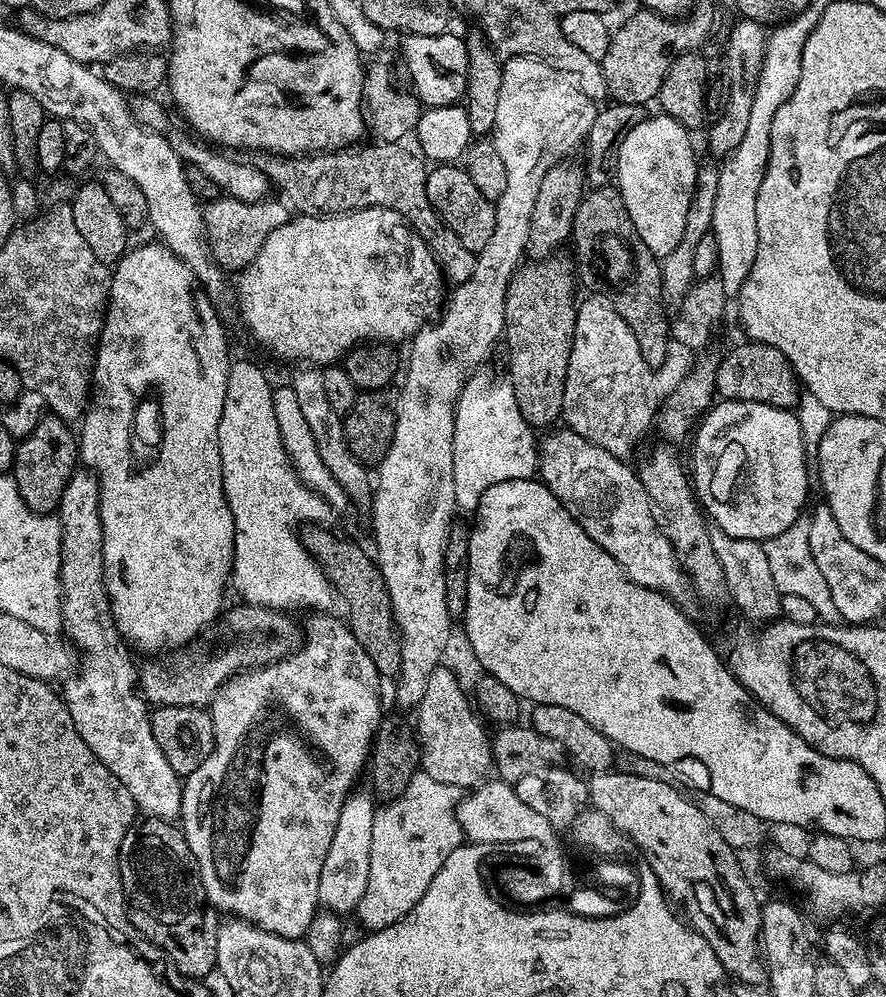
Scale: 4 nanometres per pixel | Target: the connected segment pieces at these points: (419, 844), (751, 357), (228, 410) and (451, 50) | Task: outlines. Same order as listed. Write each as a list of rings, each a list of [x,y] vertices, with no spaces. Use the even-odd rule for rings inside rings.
[[[420,770],[399,798],[377,807],[374,838],[370,838],[370,882],[366,886],[366,894],[362,894],[362,902],[358,902],[355,910],[355,915],[360,916],[368,932],[377,932],[398,922],[410,914],[414,906],[418,906],[418,898],[426,894],[426,886],[434,882],[434,874],[442,870],[442,862],[446,862],[446,858],[450,858],[452,851],[462,843],[462,833],[456,820],[456,808],[461,799],[461,789],[431,780]]]
[[[743,343],[730,349],[721,358],[720,364],[715,365],[716,396],[720,400],[745,400],[769,404],[775,408],[795,409],[800,403],[802,384],[782,350],[774,350],[774,346],[769,344]]]
[[[233,359],[228,366],[228,377],[226,378],[226,402],[222,406],[222,418],[218,422],[218,450],[222,454],[222,486],[226,494],[226,502],[230,506],[230,514],[234,518],[234,558],[232,559],[232,575],[230,577],[231,587],[236,587],[236,592],[240,595],[239,599],[245,604],[262,606],[263,608],[275,608],[277,610],[292,610],[296,605],[312,608],[308,610],[328,610],[332,600],[334,604],[334,589],[332,583],[324,577],[316,559],[304,549],[304,543],[300,540],[298,529],[307,525],[309,522],[324,522],[327,516],[330,516],[328,503],[321,496],[311,492],[307,486],[298,478],[286,450],[282,446],[282,434],[278,430],[278,417],[274,415],[274,398],[272,393],[274,384],[268,381],[268,376],[252,360]]]
[[[446,31],[437,36],[403,37],[404,64],[412,79],[411,87],[420,104],[428,108],[445,108],[447,104],[463,101],[468,91],[467,46],[460,36],[452,35],[451,31]]]

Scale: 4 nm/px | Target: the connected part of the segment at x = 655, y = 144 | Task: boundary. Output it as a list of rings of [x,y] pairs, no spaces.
[[[655,115],[638,122],[622,142],[615,162],[614,184],[620,190],[622,202],[626,202],[638,238],[646,242],[650,254],[662,258],[682,242],[686,213],[696,189],[698,159],[692,145],[693,133],[674,118]]]

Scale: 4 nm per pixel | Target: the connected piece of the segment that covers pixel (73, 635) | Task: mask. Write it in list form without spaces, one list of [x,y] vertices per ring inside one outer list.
[[[77,470],[66,482],[58,509],[60,521],[60,609],[62,610],[62,632],[79,653],[78,667],[63,681],[62,699],[70,710],[70,718],[86,746],[96,758],[130,790],[137,809],[144,816],[157,816],[159,820],[175,821],[182,806],[182,777],[166,762],[162,746],[154,738],[150,705],[138,691],[138,676],[132,672],[132,656],[129,645],[120,635],[114,618],[112,604],[104,585],[104,539],[100,517],[100,479],[95,472]]]

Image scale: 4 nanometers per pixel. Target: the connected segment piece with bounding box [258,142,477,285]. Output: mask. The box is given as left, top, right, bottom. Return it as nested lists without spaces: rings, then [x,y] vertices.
[[[372,142],[369,148],[364,147],[313,152],[310,156],[265,155],[258,167],[266,174],[269,185],[273,189],[280,188],[279,195],[297,213],[305,216],[357,212],[363,208],[394,209],[424,240],[439,271],[448,272],[453,285],[466,282],[470,274],[474,274],[477,253],[466,250],[466,246],[458,242],[454,230],[447,228],[430,206],[426,198],[429,169],[424,168],[425,161],[415,151],[412,153],[410,149],[404,148],[403,143]]]

